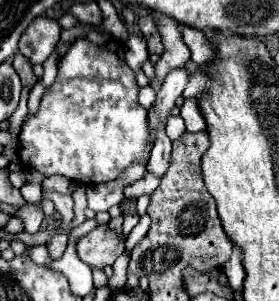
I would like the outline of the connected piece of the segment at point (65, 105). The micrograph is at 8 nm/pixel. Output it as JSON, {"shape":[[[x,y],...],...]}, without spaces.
{"shape":[[[86,37],[76,39],[66,55],[58,61],[58,77],[50,89],[46,89],[40,109],[30,117],[20,131],[20,163],[28,169],[38,169],[44,177],[64,175],[74,183],[96,185],[114,181],[146,153],[148,111],[138,103],[138,83],[136,73],[126,65],[124,45],[110,41],[106,45],[96,45]]]}

